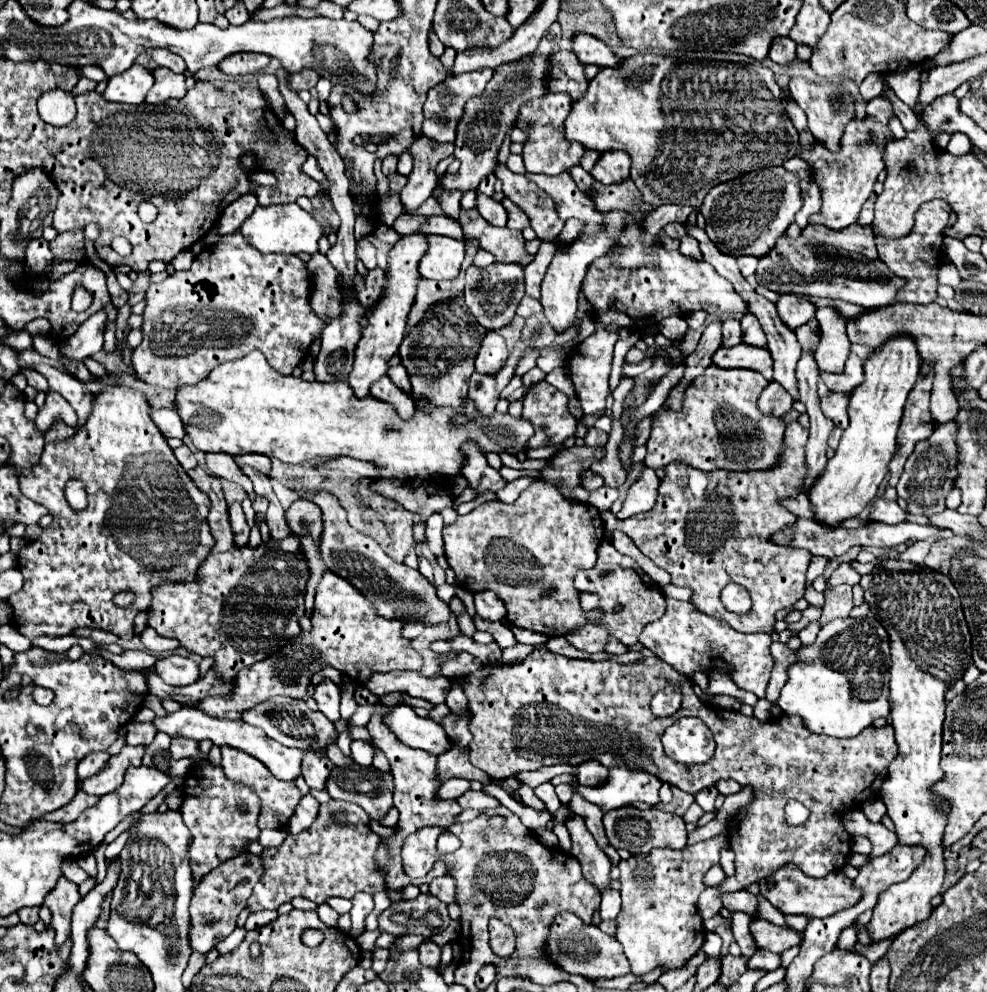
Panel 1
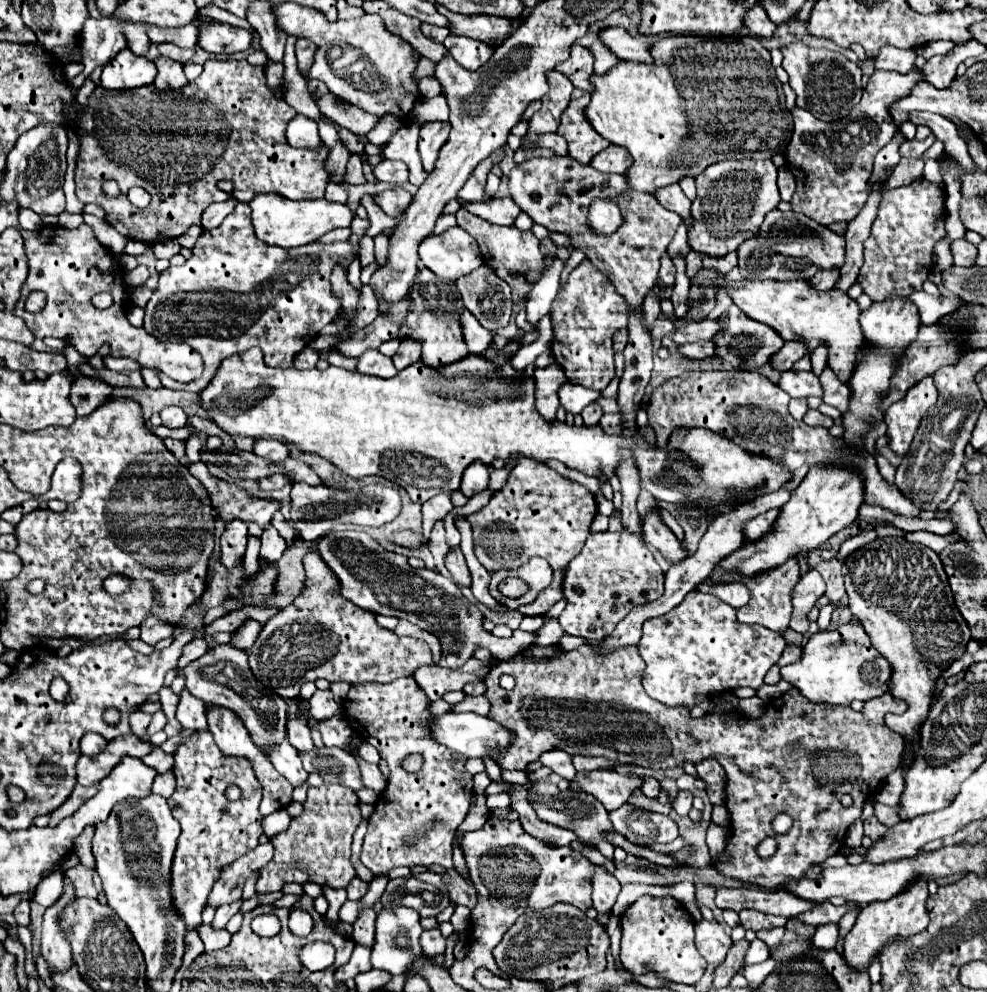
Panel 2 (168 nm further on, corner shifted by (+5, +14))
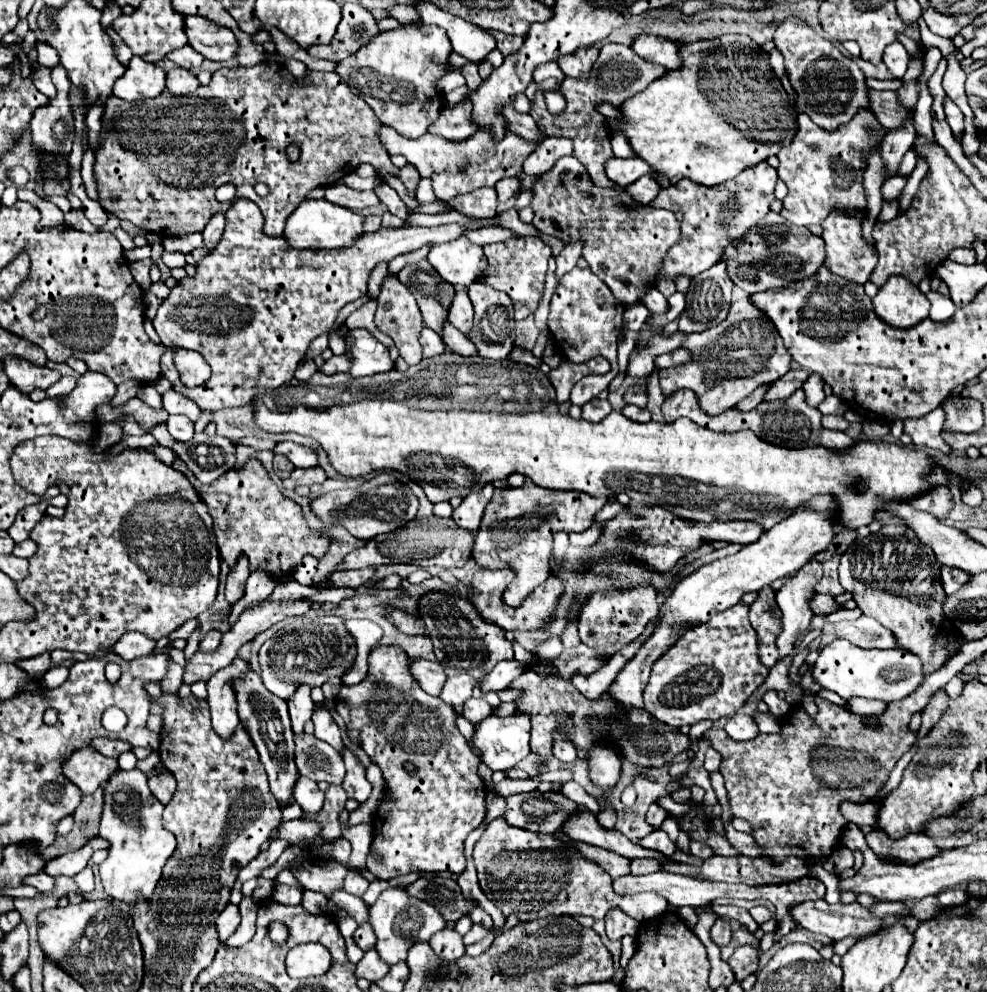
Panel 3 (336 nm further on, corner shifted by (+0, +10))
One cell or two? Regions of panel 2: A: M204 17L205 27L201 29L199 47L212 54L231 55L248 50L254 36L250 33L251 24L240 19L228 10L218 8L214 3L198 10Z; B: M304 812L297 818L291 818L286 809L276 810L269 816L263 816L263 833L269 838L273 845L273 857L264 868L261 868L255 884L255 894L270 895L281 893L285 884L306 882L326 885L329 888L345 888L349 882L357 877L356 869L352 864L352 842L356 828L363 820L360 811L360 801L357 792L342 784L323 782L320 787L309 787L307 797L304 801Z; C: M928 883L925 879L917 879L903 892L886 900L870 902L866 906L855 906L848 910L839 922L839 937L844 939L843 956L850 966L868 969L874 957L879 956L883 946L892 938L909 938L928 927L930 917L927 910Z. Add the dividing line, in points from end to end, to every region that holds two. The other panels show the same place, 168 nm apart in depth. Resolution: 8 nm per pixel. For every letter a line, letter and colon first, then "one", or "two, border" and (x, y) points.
A: two, border (204, 18), (206, 16), (210, 17), (214, 20), (227, 22), (249, 30)
B: two, border (291, 818), (285, 829), (269, 838)
C: two, border (860, 908), (855, 917), (855, 922), (843, 938)

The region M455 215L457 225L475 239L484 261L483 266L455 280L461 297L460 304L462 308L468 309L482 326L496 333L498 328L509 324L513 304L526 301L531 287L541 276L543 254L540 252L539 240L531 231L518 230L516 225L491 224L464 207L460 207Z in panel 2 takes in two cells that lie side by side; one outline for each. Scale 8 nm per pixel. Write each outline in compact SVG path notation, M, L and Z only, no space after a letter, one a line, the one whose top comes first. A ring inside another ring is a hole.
M464 207L455 212L457 225L466 230L470 237L475 239L480 252L482 252L483 261L500 276L502 280L510 286L513 303L520 304L528 299L531 287L541 276L540 267L542 266L543 254L540 252L539 240L531 231L522 231L512 226L500 226L491 224L472 214Z
M483 264L455 280L462 308L468 309L490 332L509 324L513 312L510 286Z

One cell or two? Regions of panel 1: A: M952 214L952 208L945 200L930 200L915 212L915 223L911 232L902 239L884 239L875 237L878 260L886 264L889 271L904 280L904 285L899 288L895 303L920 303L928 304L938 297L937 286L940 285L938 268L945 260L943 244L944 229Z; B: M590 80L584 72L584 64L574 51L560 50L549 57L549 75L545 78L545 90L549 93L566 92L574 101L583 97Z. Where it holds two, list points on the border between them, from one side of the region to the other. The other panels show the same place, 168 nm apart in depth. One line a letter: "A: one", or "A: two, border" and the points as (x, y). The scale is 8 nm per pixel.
A: one
B: one

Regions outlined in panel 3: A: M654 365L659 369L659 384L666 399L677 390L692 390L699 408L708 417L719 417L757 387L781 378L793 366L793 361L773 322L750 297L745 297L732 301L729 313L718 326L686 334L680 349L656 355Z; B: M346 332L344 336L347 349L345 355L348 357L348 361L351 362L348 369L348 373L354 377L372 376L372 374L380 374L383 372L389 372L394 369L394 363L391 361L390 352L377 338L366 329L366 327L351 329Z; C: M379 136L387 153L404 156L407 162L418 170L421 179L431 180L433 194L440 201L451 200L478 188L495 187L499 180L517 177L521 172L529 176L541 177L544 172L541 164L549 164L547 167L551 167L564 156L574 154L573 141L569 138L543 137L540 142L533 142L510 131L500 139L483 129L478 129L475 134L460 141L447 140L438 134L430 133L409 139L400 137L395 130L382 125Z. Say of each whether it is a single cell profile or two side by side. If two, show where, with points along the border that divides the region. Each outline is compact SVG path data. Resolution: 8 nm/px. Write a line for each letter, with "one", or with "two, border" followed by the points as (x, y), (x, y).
A: two, border (680, 349), (684, 348), (687, 351), (688, 358), (686, 361), (659, 369)
B: one
C: two, border (539, 142), (524, 160), (522, 164), (523, 171)

